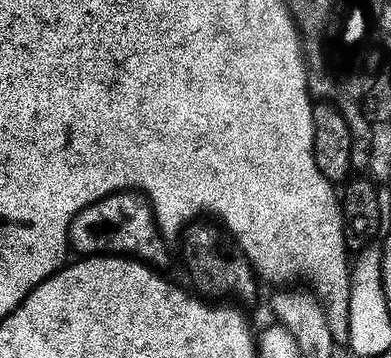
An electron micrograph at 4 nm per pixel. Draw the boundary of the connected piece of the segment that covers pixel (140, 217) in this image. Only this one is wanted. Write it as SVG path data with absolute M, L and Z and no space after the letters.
M139 190L112 192L87 204L72 220L70 244L80 254L115 254L143 260L157 270L167 269L172 256L168 253L169 241L156 225L156 215L147 196Z

